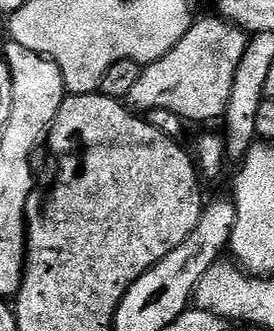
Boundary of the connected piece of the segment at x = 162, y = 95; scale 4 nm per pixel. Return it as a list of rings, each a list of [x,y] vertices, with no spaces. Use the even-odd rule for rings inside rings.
[[[223,17],[200,18],[193,22],[182,41],[178,41],[178,45],[174,45],[166,57],[147,64],[141,70],[138,85],[134,85],[130,96],[131,106],[137,112],[169,111],[172,115],[193,119],[196,123],[208,123],[211,119],[223,120],[250,35],[244,28],[237,27]]]

